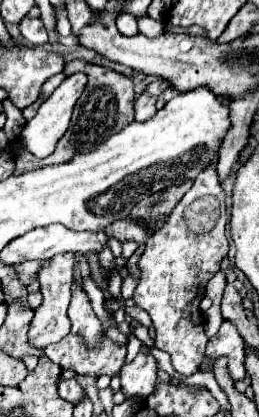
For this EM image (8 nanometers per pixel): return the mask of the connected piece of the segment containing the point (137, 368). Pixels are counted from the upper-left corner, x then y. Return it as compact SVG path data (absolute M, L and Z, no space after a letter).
M144 348L140 354L120 370L120 382L126 398L142 396L146 398L156 390L158 380L158 362Z

